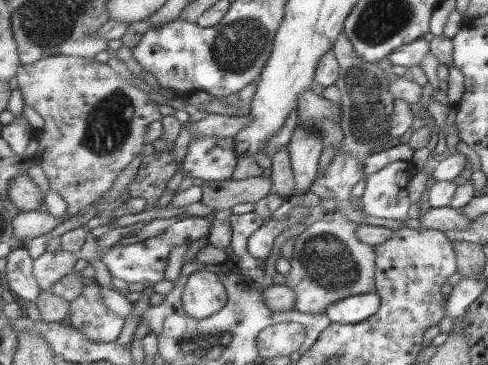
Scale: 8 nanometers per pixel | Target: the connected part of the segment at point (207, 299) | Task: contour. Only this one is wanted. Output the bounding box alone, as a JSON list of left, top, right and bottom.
[183,269,228,319]

